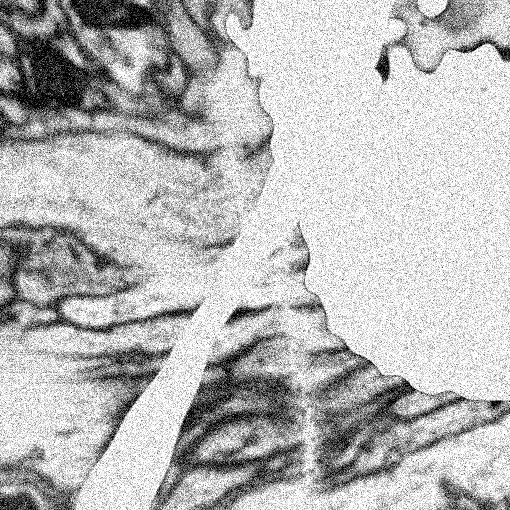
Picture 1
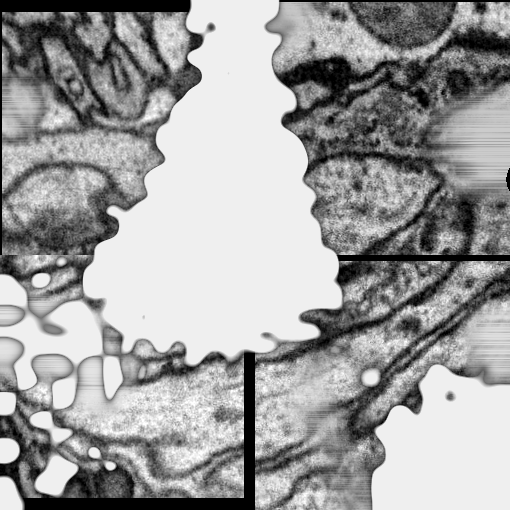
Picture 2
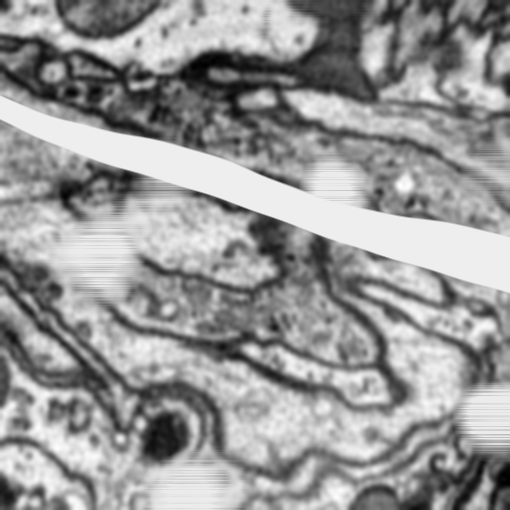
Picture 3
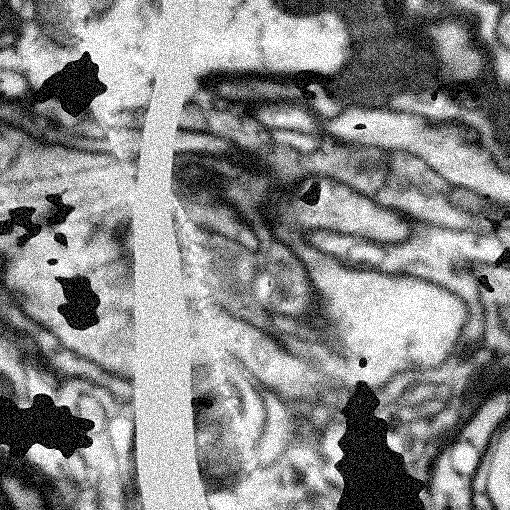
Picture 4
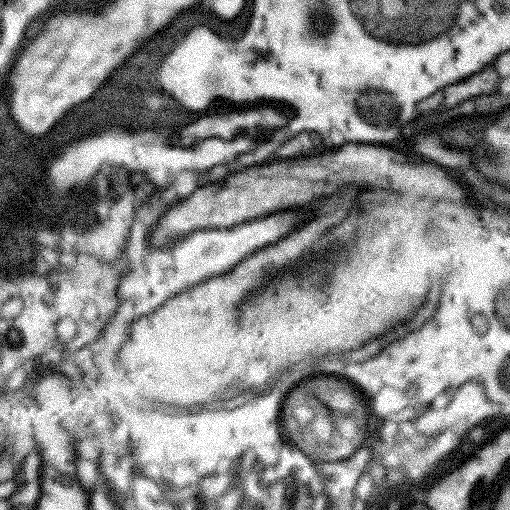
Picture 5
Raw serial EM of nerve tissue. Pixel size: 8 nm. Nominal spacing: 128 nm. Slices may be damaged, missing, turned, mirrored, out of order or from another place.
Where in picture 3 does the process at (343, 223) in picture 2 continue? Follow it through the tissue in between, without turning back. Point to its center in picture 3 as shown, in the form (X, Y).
(178, 232)

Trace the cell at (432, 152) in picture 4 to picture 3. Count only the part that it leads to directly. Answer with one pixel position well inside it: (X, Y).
(489, 149)

